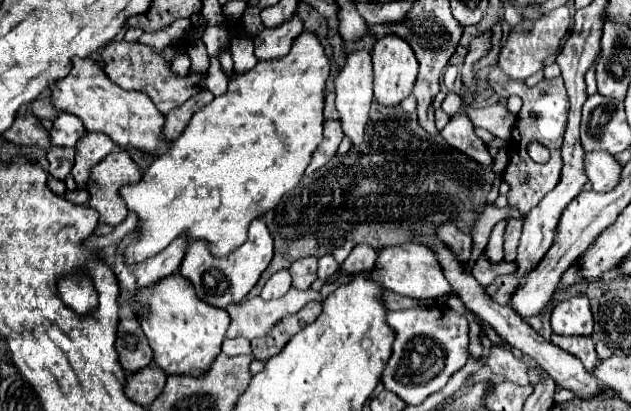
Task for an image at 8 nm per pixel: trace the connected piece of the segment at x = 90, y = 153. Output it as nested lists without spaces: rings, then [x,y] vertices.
[[[85,133],[85,139],[81,139],[81,143],[75,147],[77,155],[75,155],[75,165],[71,169],[71,175],[75,177],[75,183],[79,189],[87,187],[91,169],[97,163],[101,163],[113,151],[113,147],[115,143],[109,137]]]

